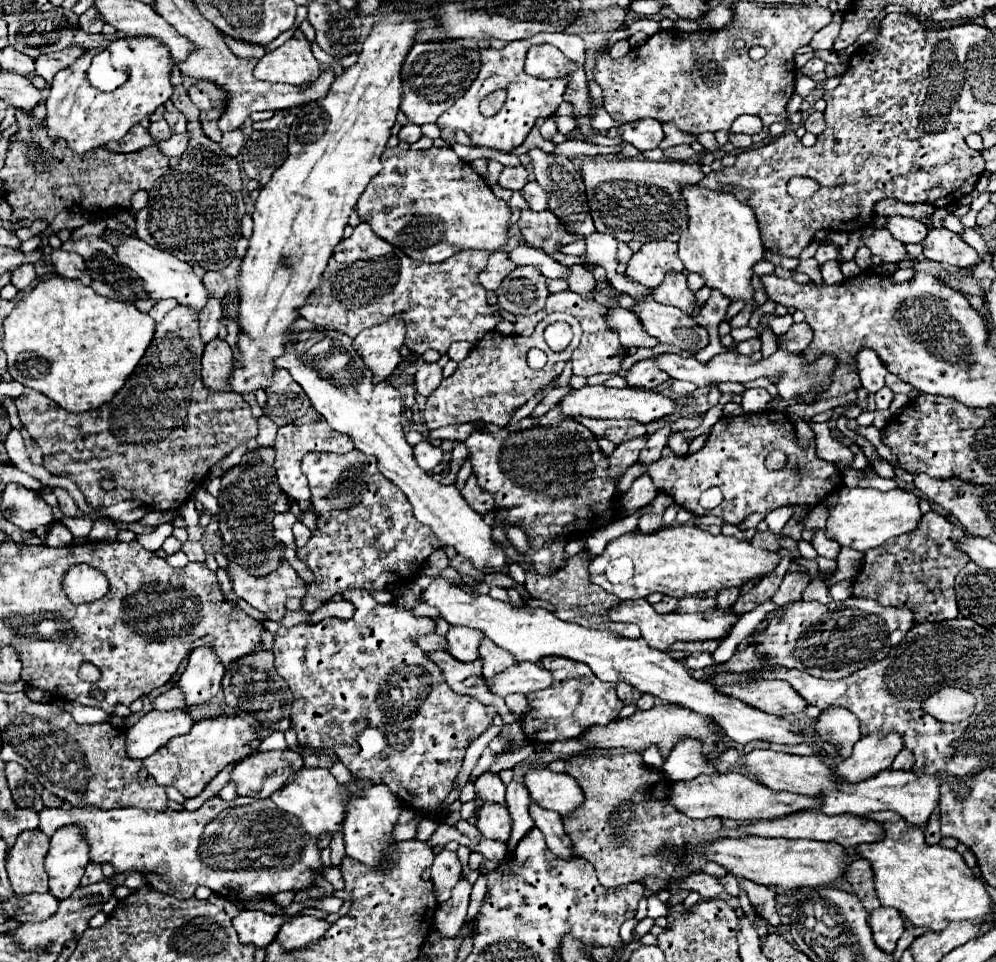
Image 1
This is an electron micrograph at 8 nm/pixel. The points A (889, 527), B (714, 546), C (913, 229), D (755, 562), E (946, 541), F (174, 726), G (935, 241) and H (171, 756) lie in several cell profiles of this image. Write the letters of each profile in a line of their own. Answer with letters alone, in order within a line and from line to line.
A
B D
C
E
F
G
H

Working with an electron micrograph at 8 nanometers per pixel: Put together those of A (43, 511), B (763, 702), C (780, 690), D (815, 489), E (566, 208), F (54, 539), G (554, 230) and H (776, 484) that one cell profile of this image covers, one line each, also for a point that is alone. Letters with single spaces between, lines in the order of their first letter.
A
B C
D H
E
F
G

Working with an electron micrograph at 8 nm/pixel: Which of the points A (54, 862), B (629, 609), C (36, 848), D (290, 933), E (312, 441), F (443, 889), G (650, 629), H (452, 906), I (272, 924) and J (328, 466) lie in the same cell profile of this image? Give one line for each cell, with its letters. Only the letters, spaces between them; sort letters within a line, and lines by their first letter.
A
B G
C
D
E
F
H
I
J

